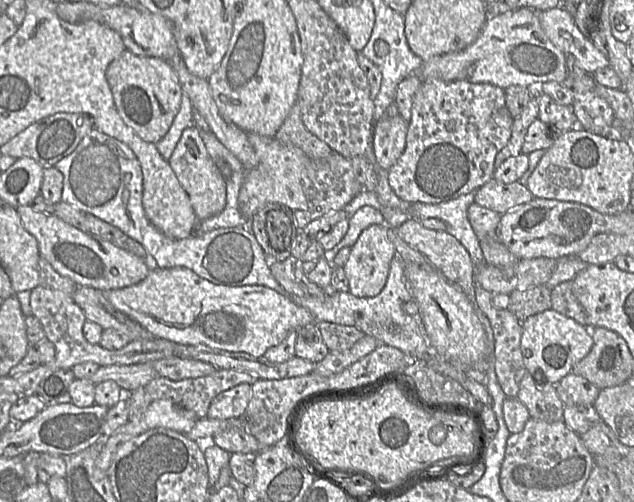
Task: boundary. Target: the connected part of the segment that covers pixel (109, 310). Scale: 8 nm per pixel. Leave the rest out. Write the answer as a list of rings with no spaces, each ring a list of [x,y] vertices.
[[[77,286],[72,295],[74,302],[82,309],[87,320],[100,325],[104,330],[113,329],[126,336],[130,341],[148,340],[154,337],[149,331],[143,328],[138,322],[129,316],[115,309],[111,303],[104,297],[103,292],[88,286]]]

